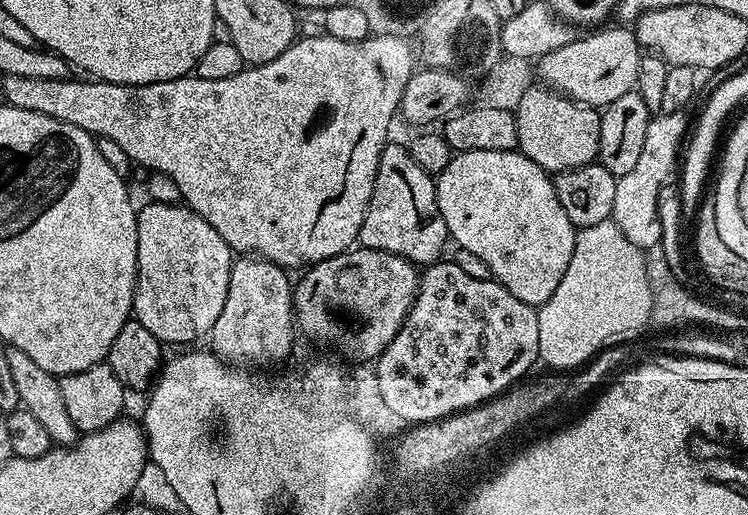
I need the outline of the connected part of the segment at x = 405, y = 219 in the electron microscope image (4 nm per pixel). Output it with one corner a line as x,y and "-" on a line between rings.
403,143
386,144
378,158
374,190
358,240
363,247
398,254
417,266
437,263
445,255
444,243
449,243
450,237
442,210
438,210
433,173
422,170

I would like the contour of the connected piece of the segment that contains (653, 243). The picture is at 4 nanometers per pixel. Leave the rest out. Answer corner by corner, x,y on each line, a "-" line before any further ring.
660,112
653,115
646,126
646,143
642,146
642,155
638,157
637,164
630,169
630,174
616,181
611,221
618,226
618,230
622,230
622,234
626,234
630,242
634,242
634,246
642,250
655,249
665,235
660,225
660,191
668,175
677,171
682,145
690,128
690,120
688,122
686,117
684,112

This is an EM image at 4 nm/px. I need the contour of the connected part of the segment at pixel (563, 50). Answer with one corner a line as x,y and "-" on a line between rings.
608,27
589,31
592,32
589,36
581,40
580,37
574,38
566,46
558,46
558,50
550,50
550,54
541,56
535,65
540,75
539,83
561,96
568,96
597,110
607,108
610,102
622,98
622,94
633,91
642,55
640,43
636,41
636,33
631,27

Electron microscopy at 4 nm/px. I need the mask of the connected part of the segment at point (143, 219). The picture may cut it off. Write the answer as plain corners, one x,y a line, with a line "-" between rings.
145,203
145,208
141,207
136,213
136,229
138,230
138,258
136,259
136,289
132,295
132,316
138,322
142,322
142,326
146,326
146,330
150,330
150,334
154,334
154,338
158,338
161,345
168,344
184,344
180,346
192,346
195,340
200,340
209,335
214,326
214,322
218,322
218,314
222,314
222,306
226,303
226,290
230,290
230,270
232,269
232,261
234,253
230,245
222,238
222,234
218,234
218,230
214,230
214,226
210,226
210,222
206,222
206,218
202,218
193,208
185,206
183,203
178,204
153,204

